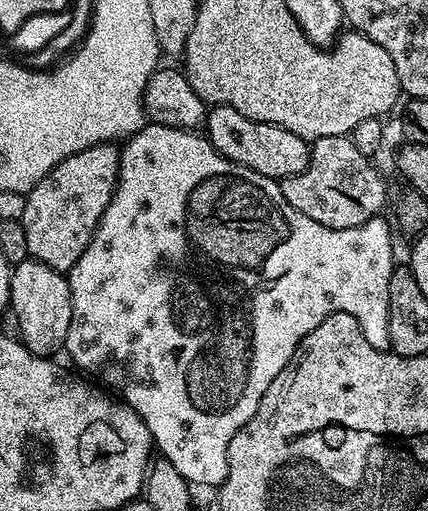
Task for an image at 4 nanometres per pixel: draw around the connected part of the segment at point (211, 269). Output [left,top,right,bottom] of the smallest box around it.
[66,123,397,487]

